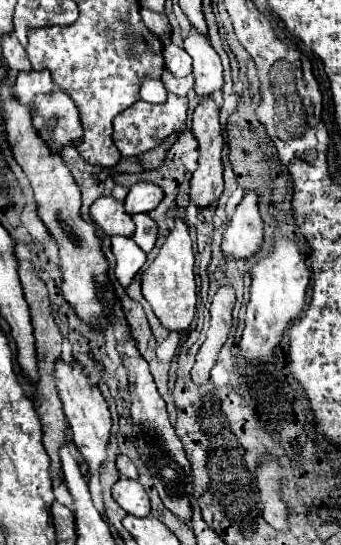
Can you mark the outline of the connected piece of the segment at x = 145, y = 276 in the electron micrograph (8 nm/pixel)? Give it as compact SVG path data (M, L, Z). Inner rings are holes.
M175 217L175 227L169 231L165 243L159 249L155 261L143 269L141 273L141 289L143 297L149 301L153 313L159 317L165 329L183 331L191 325L195 317L195 275L193 275L193 241L189 237L189 229L181 217Z

